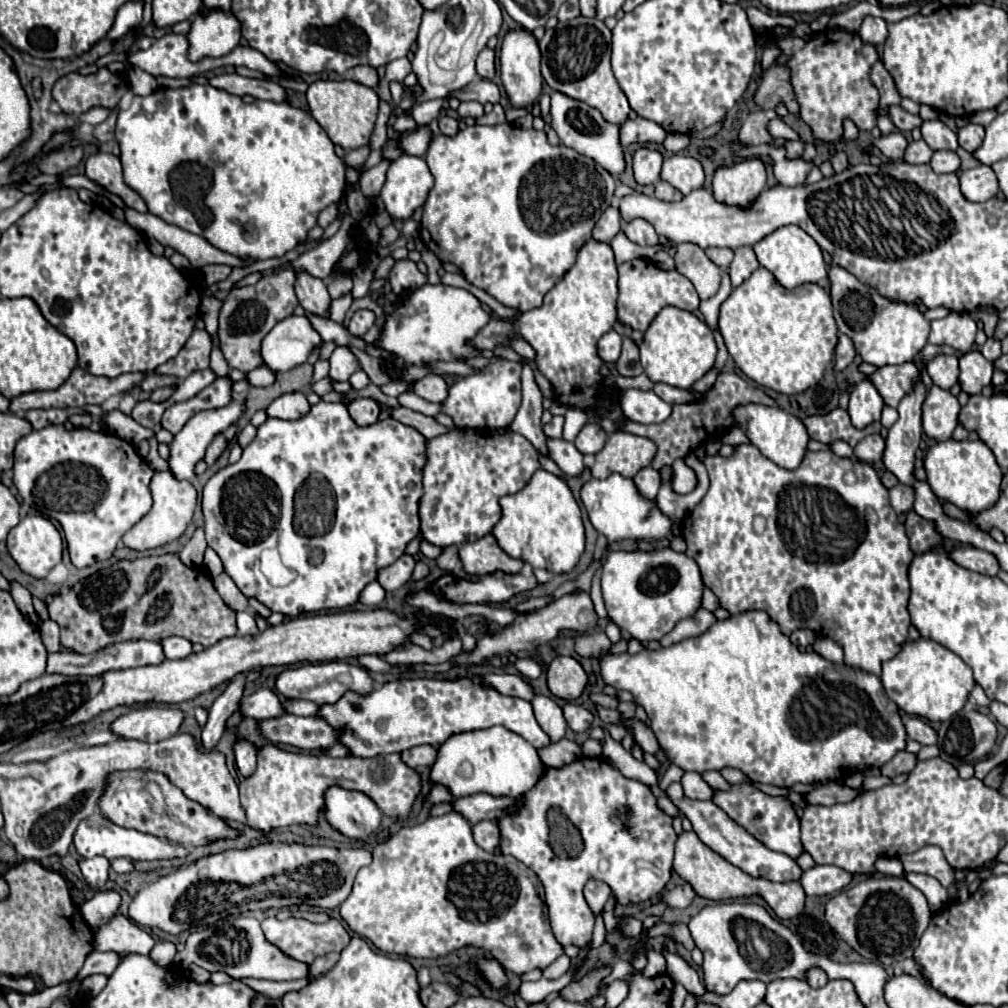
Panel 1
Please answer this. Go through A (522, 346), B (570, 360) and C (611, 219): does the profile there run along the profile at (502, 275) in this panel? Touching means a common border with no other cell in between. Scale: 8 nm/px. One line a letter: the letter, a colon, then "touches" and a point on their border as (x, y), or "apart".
A: apart
B: touches (559, 280)
C: touches (599, 218)

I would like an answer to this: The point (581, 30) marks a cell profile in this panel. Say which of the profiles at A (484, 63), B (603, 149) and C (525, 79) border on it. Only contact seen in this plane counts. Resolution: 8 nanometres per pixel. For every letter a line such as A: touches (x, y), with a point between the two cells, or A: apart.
A: apart
B: touches (586, 104)
C: touches (539, 64)

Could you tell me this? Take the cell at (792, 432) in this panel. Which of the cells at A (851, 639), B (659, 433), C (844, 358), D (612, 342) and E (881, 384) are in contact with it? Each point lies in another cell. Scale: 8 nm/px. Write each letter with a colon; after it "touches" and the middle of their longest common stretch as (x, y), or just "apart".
A: touches (775, 462)
B: touches (749, 404)
C: apart
D: apart
E: apart

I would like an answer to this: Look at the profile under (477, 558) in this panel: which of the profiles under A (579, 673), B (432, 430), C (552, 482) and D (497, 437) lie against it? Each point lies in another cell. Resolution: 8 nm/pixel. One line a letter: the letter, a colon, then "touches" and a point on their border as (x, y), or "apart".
A: apart
B: apart
C: touches (504, 549)
D: touches (474, 540)

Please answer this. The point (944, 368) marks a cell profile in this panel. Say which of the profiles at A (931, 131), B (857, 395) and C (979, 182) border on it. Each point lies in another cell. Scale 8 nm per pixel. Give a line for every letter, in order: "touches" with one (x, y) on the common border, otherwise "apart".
A: apart
B: apart
C: apart

